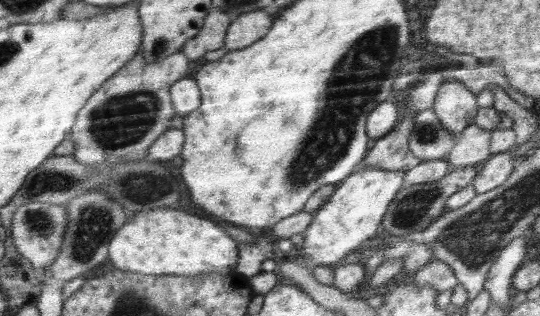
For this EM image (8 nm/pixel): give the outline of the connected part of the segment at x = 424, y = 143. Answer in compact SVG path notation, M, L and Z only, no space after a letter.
M433 108L418 112L414 118L409 148L423 161L444 159L458 141L442 124Z

